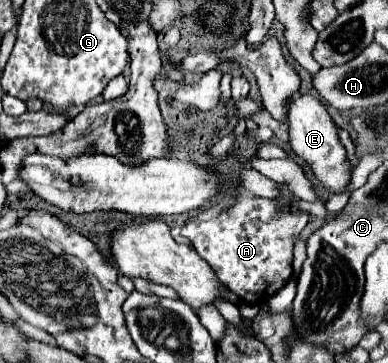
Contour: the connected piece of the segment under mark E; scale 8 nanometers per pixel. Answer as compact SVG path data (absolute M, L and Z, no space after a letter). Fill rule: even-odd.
M301 95L289 105L287 113L287 125L289 125L289 145L295 151L297 157L301 157L309 167L313 177L329 189L331 193L343 191L343 187L349 183L349 163L345 159L345 149L337 139L337 131L333 127L333 121L325 109L325 105L313 97L313 95Z

